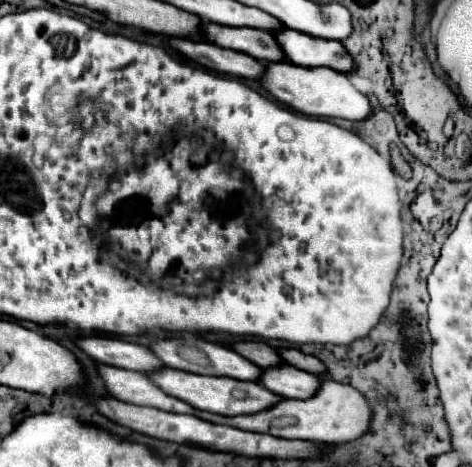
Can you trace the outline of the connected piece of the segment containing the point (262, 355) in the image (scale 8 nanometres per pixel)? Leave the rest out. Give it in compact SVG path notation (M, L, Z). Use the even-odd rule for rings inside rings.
M254 341L236 343L234 351L242 353L242 357L254 361L258 367L264 367L264 369L284 365L284 359L280 357L280 353L276 349L272 349L272 347L268 347L266 343L254 343Z

